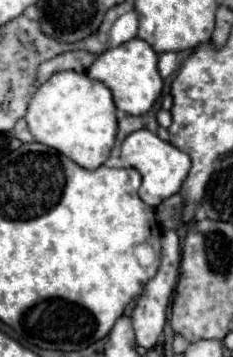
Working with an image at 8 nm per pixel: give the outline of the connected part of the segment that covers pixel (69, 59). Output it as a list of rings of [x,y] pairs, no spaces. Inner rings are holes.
[[[67,51],[67,53],[61,53],[45,63],[39,65],[37,69],[37,79],[35,79],[35,85],[43,85],[53,73],[57,71],[77,71],[77,73],[85,73],[91,63],[95,61],[95,55],[89,53],[89,51]]]

